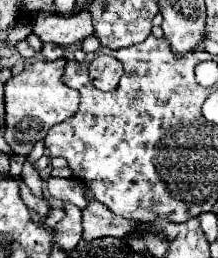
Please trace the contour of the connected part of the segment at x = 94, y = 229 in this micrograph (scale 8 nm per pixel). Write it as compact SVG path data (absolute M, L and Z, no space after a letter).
M98 200L88 202L88 206L82 210L82 216L84 216L82 218L82 228L84 228L82 238L84 240L96 240L96 238L104 238L104 236L124 238L138 228L138 222L118 218L106 206L102 206L102 202L98 202Z

